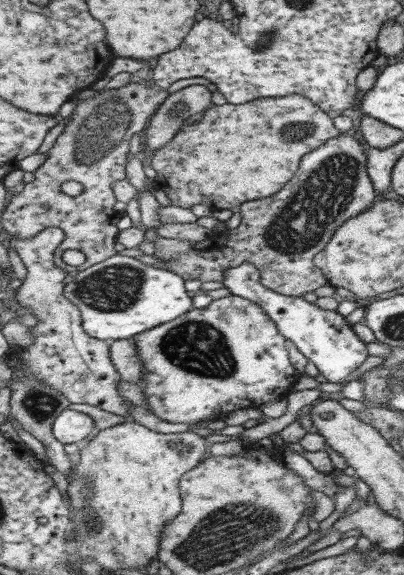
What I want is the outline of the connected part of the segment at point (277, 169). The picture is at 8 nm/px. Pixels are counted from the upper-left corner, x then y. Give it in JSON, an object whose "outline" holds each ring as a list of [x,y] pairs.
{"outline":[[[291,94],[282,98],[269,98],[269,99],[257,99],[255,103],[247,103],[247,105],[231,105],[227,102],[227,105],[213,106],[211,111],[207,111],[205,119],[197,125],[187,126],[183,129],[178,137],[174,139],[171,146],[165,147],[162,151],[155,153],[153,158],[149,160],[149,163],[155,167],[158,171],[158,178],[155,180],[155,189],[161,194],[161,196],[171,205],[186,207],[192,209],[195,205],[207,205],[212,211],[217,209],[231,209],[233,211],[239,210],[244,203],[249,201],[257,201],[258,199],[270,198],[271,195],[278,194],[277,191],[282,191],[282,188],[289,181],[293,179],[295,171],[301,171],[301,157],[305,157],[307,154],[311,154],[311,151],[323,146],[326,142],[330,142],[331,139],[338,137],[340,134],[339,129],[335,128],[331,117],[322,111],[322,108],[318,104],[313,103],[310,99],[307,99],[304,95]]]}

